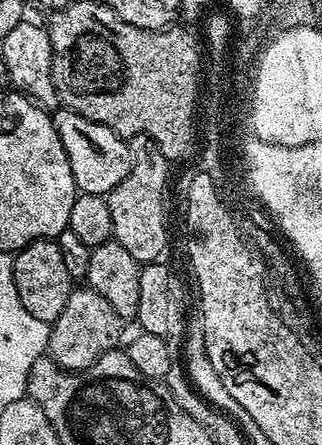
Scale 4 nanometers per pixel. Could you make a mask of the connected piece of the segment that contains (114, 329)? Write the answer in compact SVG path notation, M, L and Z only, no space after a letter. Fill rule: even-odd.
M89 287L72 288L61 315L57 315L57 319L50 322L49 356L63 369L87 369L97 363L101 355L112 352L118 346L115 344L119 340L124 340L123 325L124 318L119 317L117 311L113 311L112 305L105 300L105 295L97 295L97 291Z

